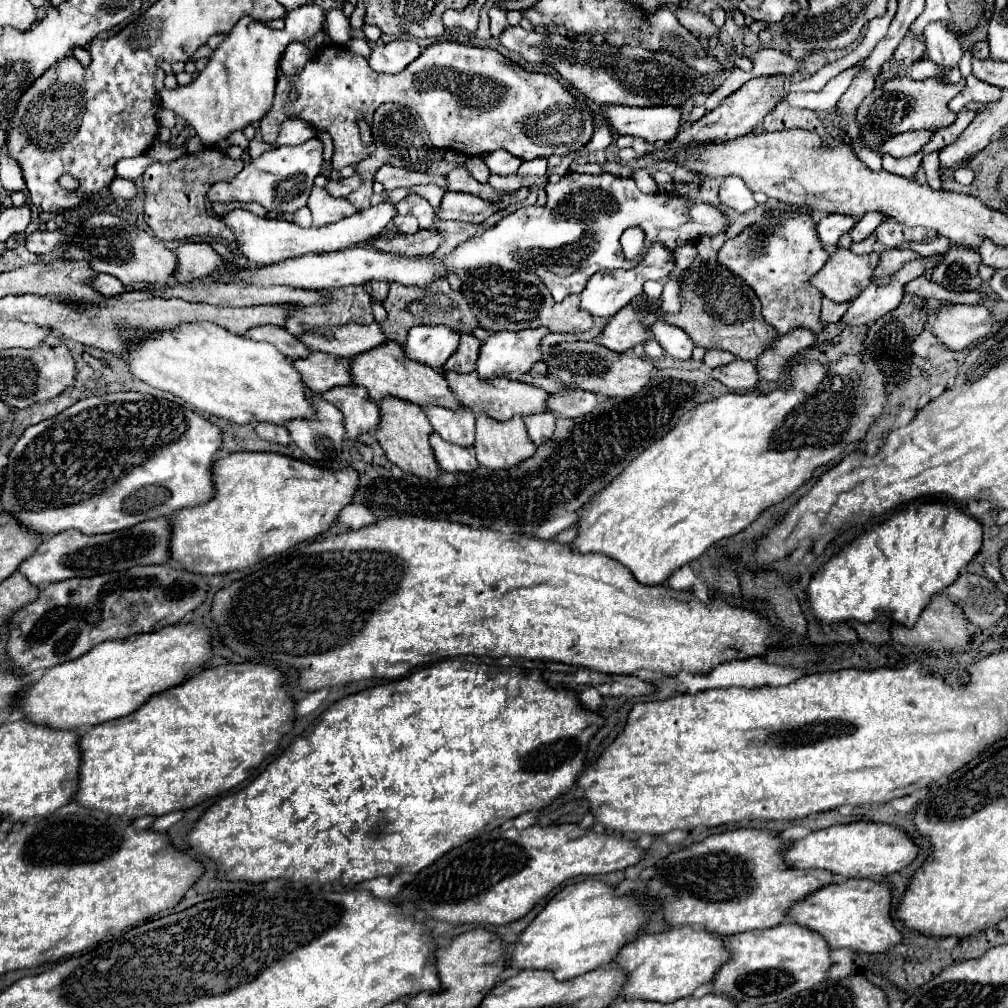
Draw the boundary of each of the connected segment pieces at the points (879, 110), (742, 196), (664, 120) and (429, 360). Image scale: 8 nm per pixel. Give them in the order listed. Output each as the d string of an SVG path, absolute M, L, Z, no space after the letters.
M896 78L888 80L882 86L876 86L866 100L860 104L856 112L856 126L866 130L868 124L868 146L878 148L882 142L908 132L922 128L944 128L956 120L956 114L948 108L948 102L964 88L966 80L962 78L958 84L940 84L934 78L926 78L922 82L912 78Z
M738 176L724 178L718 196L720 196L720 200L726 208L736 210L736 212L748 212L756 206L756 200L754 200L752 192L744 184L744 180L740 180Z
M608 104L602 106L602 116L618 134L644 138L650 144L672 140L680 130L678 108L628 108Z
M416 326L408 332L408 340L402 346L404 356L440 370L442 364L456 350L460 334L446 326Z

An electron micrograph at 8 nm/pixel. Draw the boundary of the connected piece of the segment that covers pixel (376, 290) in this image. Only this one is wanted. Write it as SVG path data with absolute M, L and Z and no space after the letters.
M372 282L372 302L382 304L388 296L388 284L384 282Z

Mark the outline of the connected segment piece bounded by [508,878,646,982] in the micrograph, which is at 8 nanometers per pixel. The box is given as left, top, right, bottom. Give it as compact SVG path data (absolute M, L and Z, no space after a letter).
M582 880L562 888L548 900L544 910L518 934L516 948L508 964L516 970L548 970L558 982L580 976L610 964L618 948L628 942L628 934L636 934L646 922L646 912L628 896L614 896L612 888L598 880Z

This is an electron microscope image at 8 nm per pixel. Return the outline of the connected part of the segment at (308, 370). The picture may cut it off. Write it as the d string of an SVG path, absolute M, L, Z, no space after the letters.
M314 352L304 360L296 360L296 370L300 370L302 380L310 386L312 392L322 394L336 386L352 386L350 374L350 358L330 356L326 352Z

